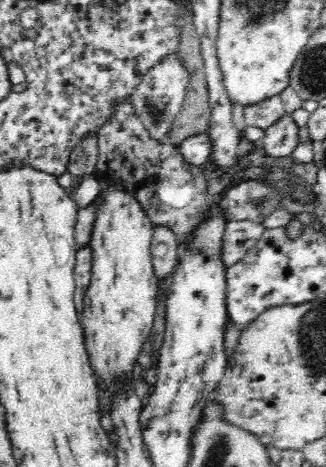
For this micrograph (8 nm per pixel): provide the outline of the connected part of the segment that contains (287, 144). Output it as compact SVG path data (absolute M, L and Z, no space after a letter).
M291 115L282 117L271 127L264 130L265 135L260 143L265 149L265 155L274 157L277 160L279 157L287 157L293 153L298 140L299 127L294 122Z

